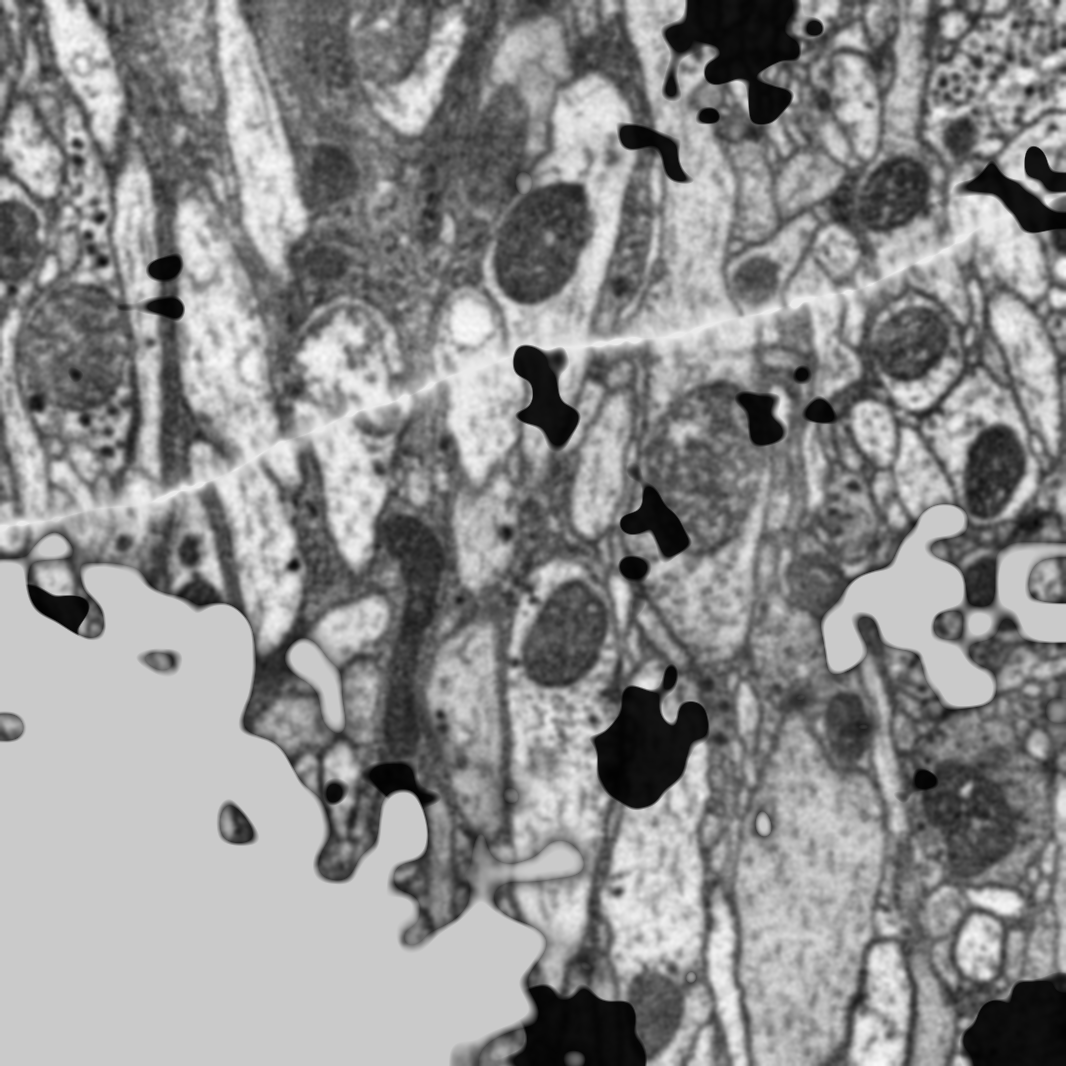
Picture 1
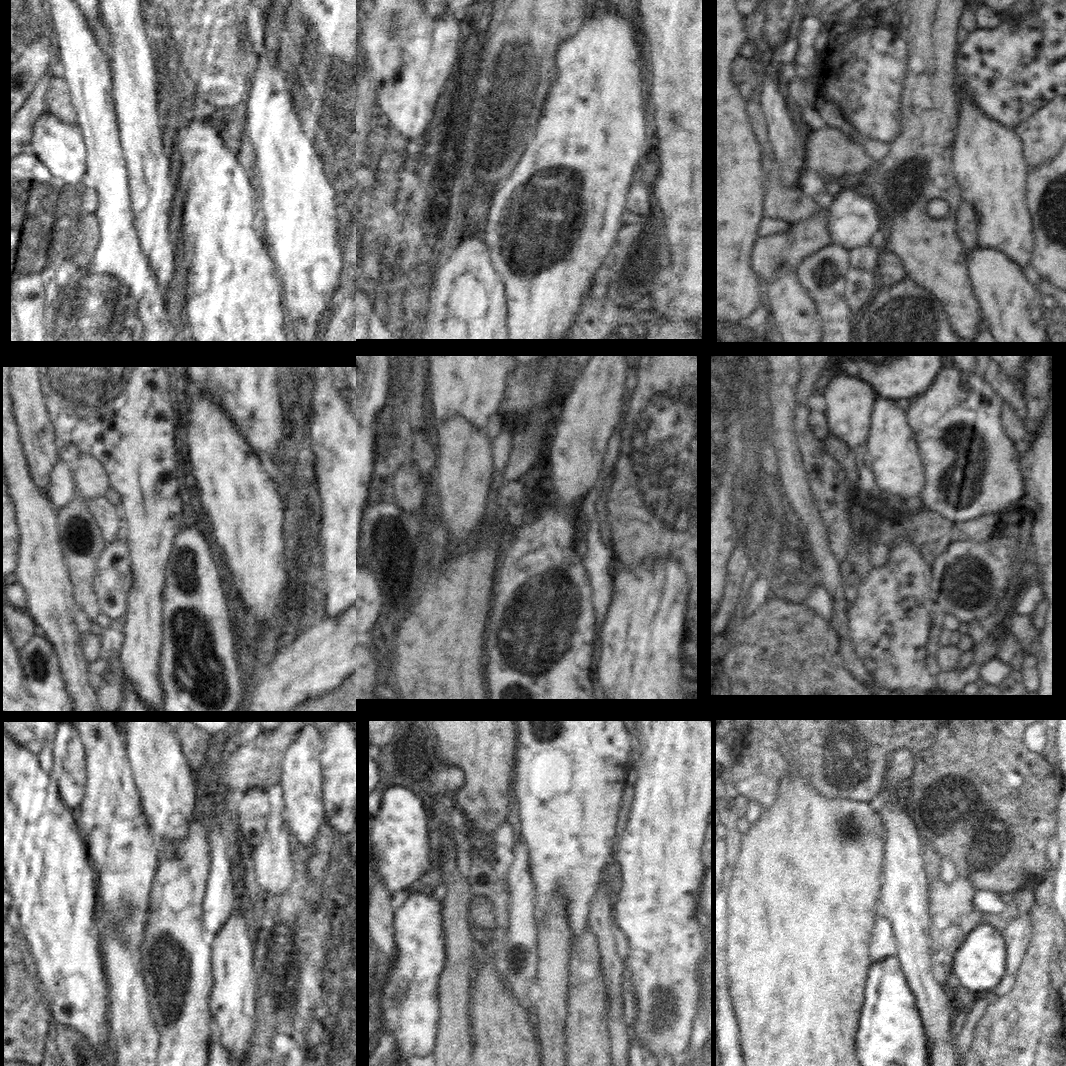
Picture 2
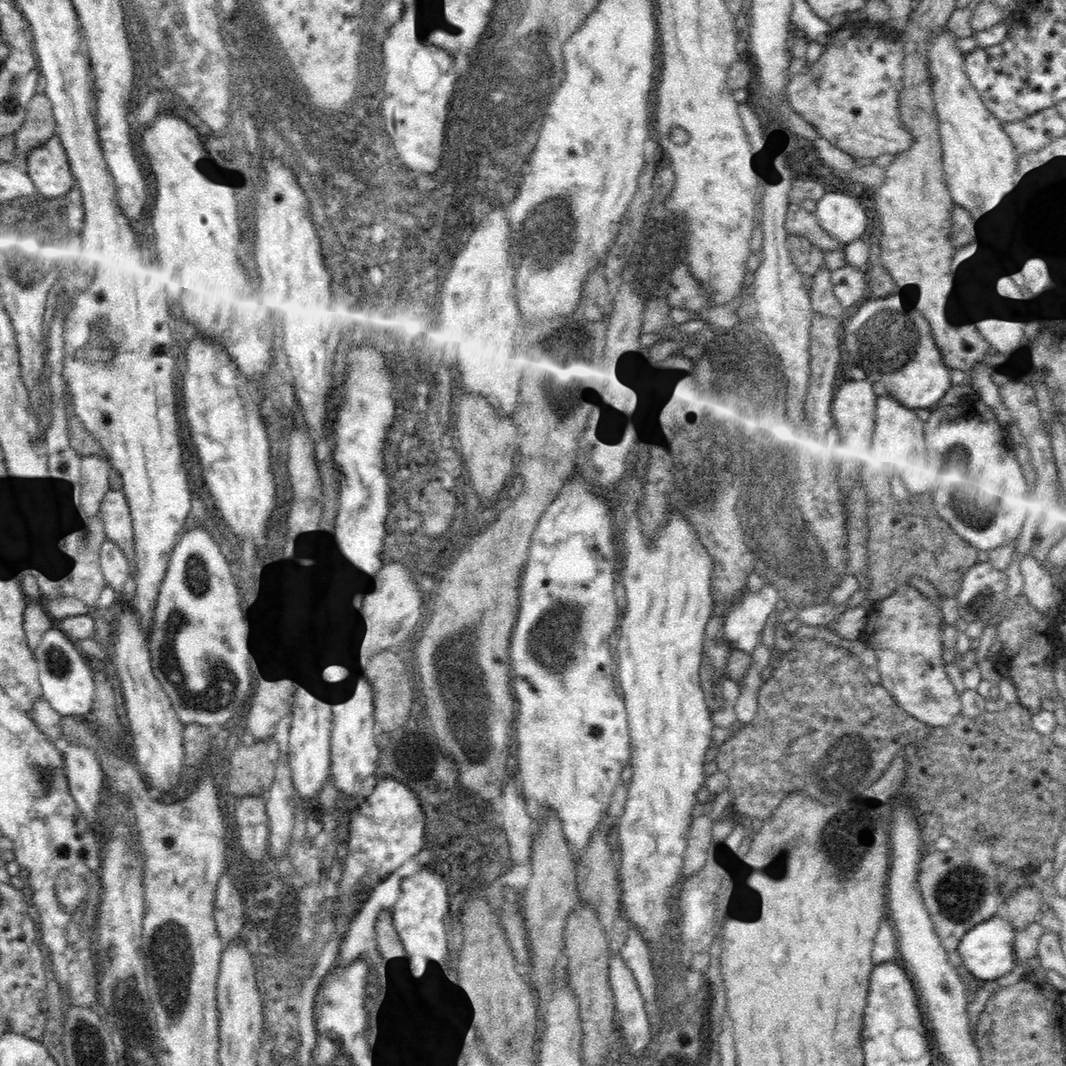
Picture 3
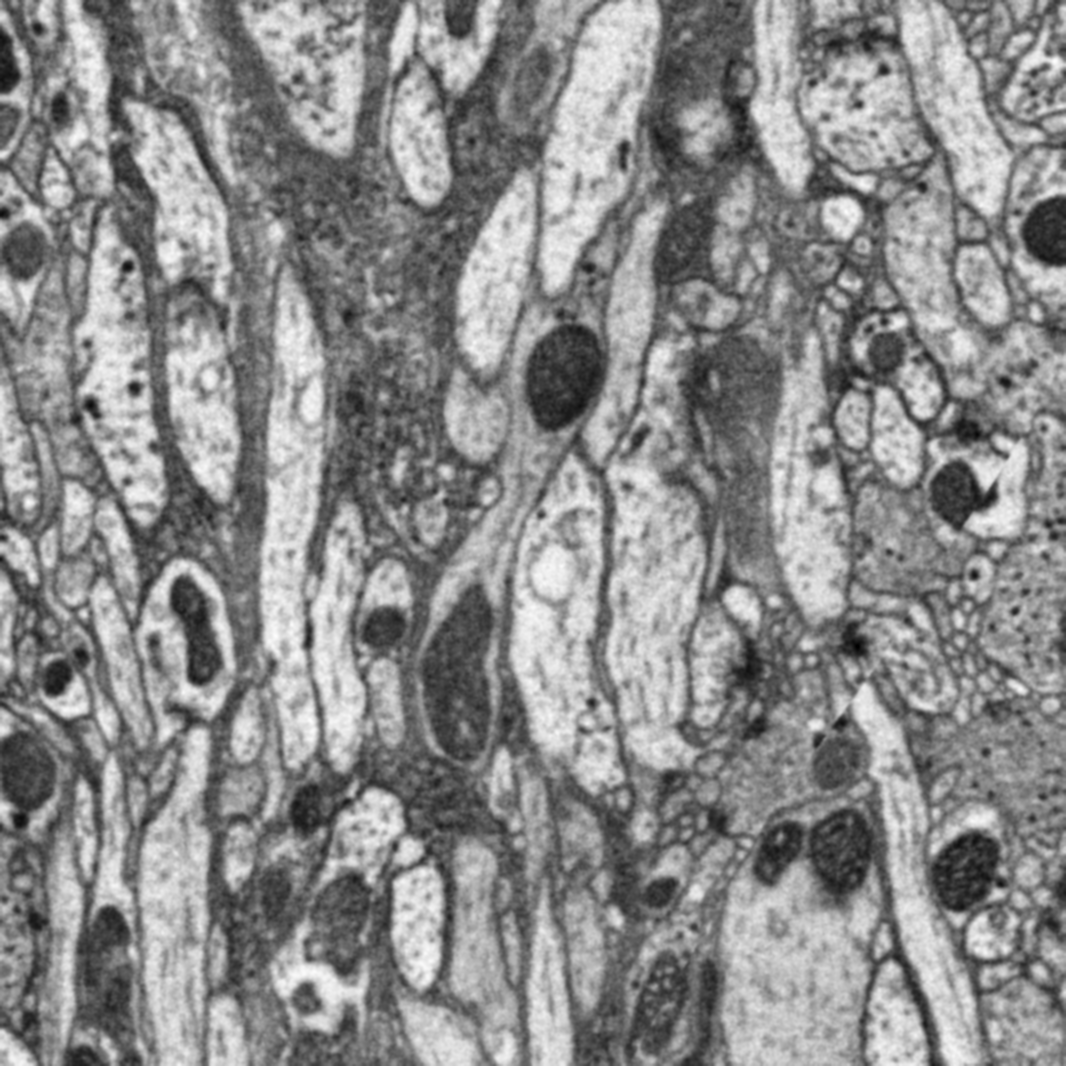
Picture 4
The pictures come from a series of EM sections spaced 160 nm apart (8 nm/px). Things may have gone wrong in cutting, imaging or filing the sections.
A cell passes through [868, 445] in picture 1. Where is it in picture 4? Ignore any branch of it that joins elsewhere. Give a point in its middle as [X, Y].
[851, 420]

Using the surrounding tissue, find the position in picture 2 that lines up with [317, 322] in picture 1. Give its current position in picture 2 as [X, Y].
[337, 304]

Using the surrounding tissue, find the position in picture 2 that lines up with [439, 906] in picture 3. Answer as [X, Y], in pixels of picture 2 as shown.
[446, 913]

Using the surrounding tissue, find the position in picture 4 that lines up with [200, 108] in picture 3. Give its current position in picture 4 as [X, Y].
[199, 121]

